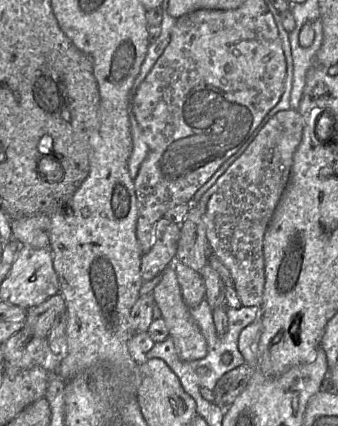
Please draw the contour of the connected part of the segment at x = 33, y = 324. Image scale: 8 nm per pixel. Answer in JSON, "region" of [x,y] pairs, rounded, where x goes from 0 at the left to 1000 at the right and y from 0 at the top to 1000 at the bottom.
{"region":[[[169,688],[115,718],[77,728],[74,763],[65,772],[89,775],[112,791],[139,793],[166,742],[195,728],[195,716],[180,688]]]}

